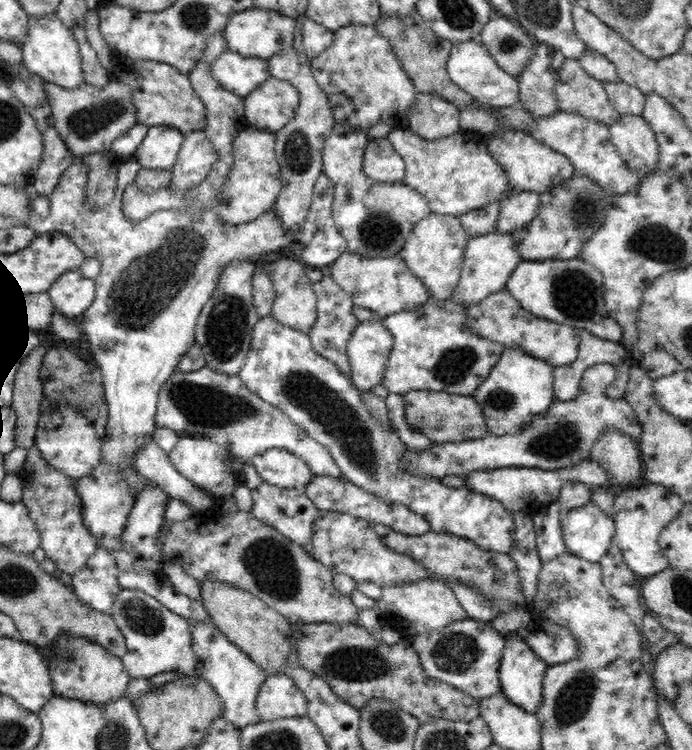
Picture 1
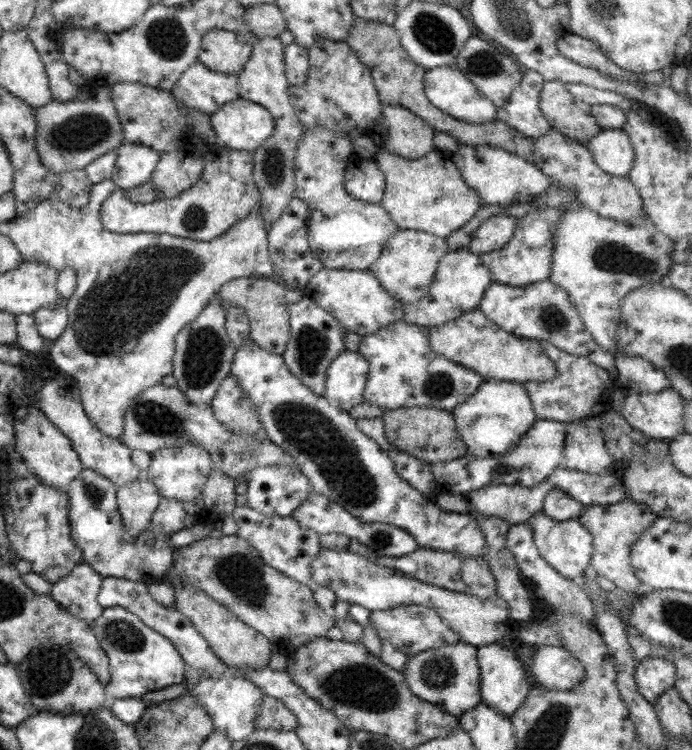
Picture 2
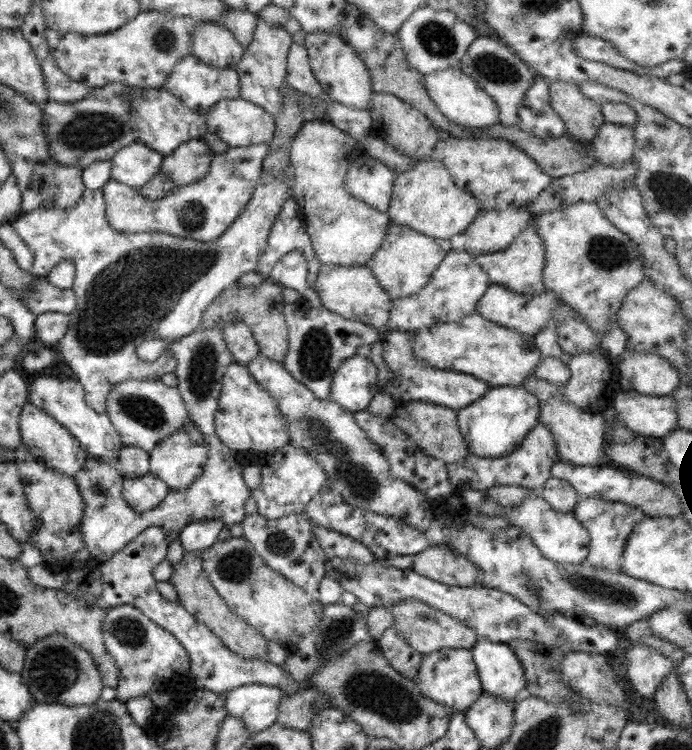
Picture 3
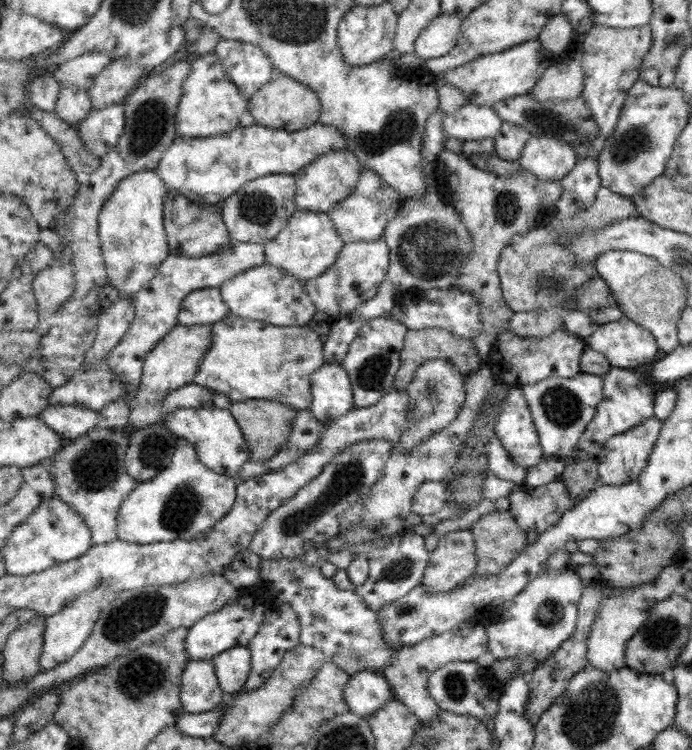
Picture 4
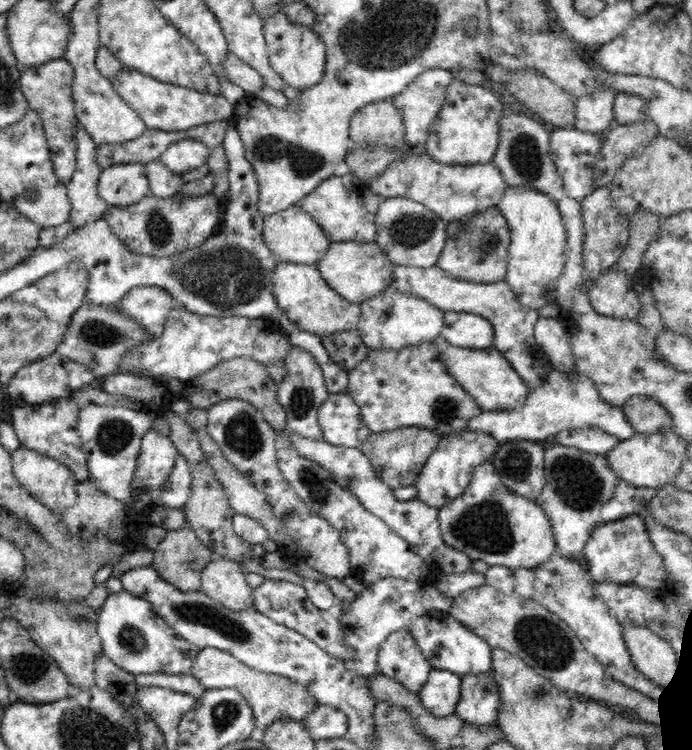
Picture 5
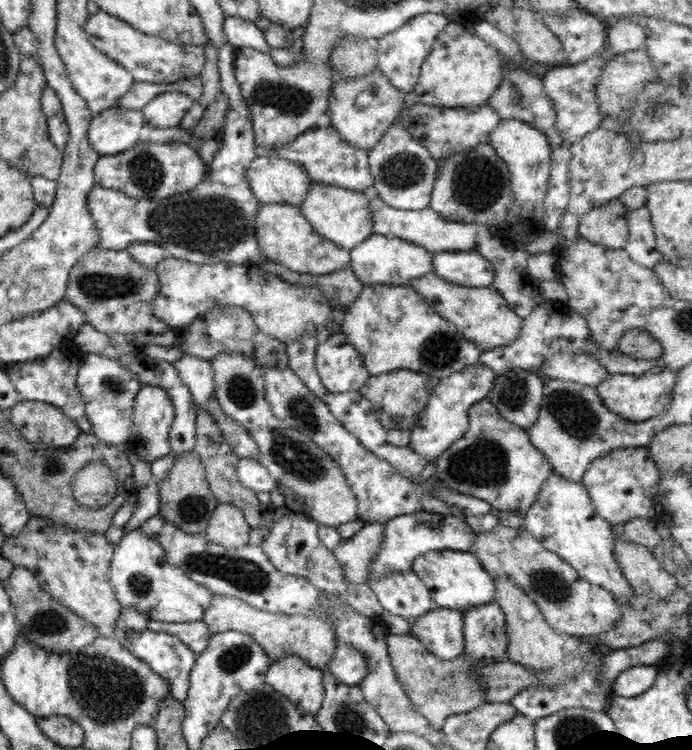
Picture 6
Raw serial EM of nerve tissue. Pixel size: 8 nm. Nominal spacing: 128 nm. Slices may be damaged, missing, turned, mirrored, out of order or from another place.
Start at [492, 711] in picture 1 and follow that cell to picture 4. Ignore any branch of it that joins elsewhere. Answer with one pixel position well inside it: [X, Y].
[199, 693]

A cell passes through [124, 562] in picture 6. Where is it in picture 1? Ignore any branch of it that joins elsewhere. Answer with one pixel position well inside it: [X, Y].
[157, 642]

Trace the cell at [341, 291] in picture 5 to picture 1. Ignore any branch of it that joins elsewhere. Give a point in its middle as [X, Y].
[434, 252]

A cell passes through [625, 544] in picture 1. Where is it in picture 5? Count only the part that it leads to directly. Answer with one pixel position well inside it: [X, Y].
[581, 492]

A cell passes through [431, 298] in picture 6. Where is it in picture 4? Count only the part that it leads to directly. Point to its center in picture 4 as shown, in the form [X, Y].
[173, 363]

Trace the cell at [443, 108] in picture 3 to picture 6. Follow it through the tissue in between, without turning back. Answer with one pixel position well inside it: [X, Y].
[461, 70]

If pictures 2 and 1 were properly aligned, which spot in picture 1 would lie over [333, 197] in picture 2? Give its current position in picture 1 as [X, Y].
[357, 178]

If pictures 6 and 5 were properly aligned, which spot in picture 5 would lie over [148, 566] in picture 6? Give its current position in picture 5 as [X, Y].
[142, 615]

